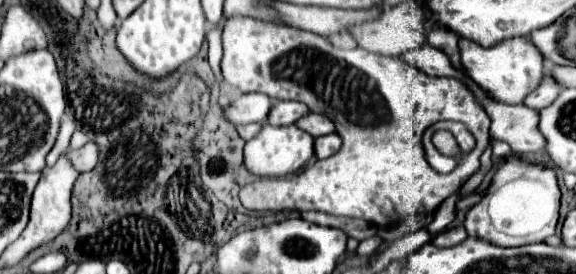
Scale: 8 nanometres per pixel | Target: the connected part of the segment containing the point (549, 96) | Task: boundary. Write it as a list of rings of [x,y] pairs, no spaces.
[[[544,73],[542,83],[524,99],[524,105],[530,109],[544,109],[544,105],[550,105],[550,101],[556,99],[556,95],[560,93],[560,85],[556,85],[552,81],[552,77],[548,77],[548,73]]]

